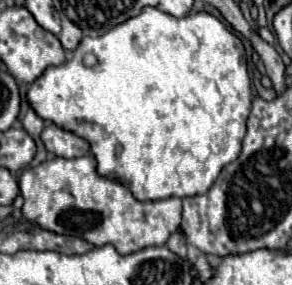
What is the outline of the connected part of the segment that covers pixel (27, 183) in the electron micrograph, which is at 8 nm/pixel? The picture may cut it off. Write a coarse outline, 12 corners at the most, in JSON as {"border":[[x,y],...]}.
{"border":[[93,155],[55,157],[19,181],[25,219],[111,243],[165,245],[181,199],[137,201]]}

